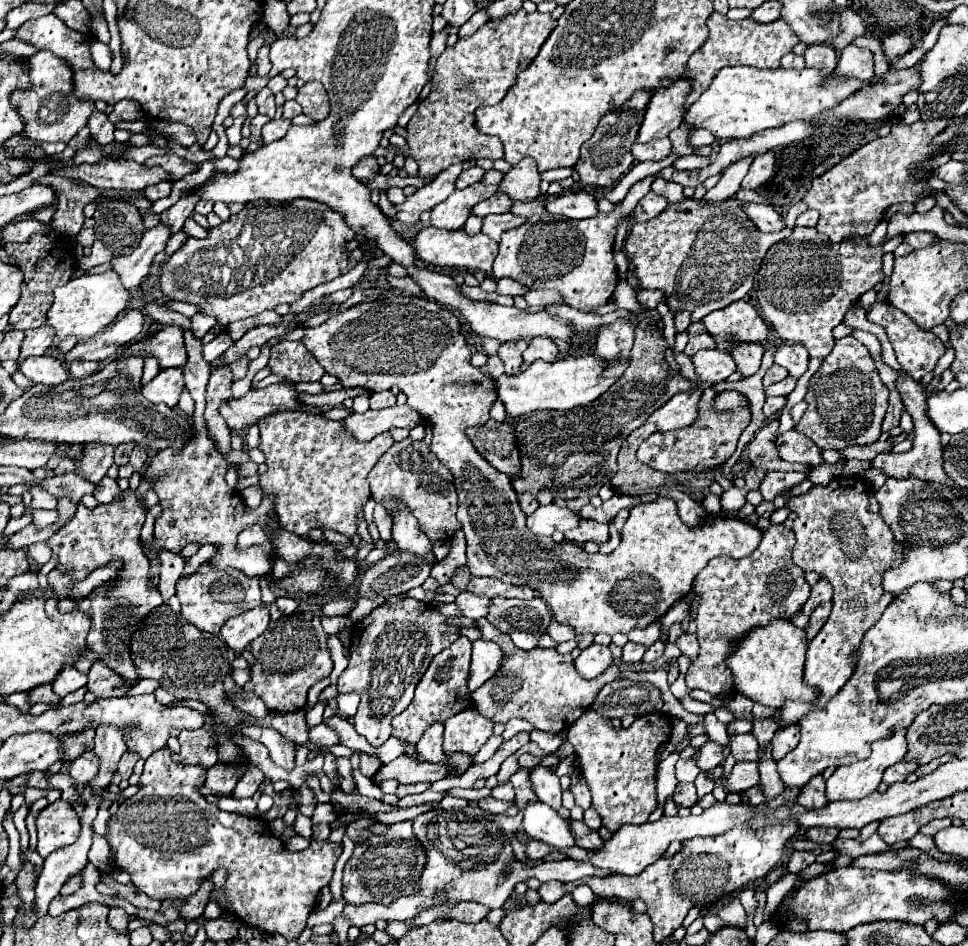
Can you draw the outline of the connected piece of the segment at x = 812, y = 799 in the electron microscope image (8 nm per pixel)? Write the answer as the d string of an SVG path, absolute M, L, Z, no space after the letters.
M815 776L803 786L799 794L799 804L807 810L819 810L821 806L825 806L825 802L829 802L825 798L825 780L823 776Z

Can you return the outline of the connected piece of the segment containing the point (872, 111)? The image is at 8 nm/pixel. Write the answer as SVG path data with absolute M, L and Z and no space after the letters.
M919 68L909 70L889 70L885 82L871 84L851 98L843 100L833 108L833 116L841 120L883 120L893 114L901 104L903 96L911 90L919 90L921 72Z

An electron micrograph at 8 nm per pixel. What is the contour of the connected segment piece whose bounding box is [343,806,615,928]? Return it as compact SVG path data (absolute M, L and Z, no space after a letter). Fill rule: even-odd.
M467 806L467 808L457 808L457 810L431 810L413 820L413 830L415 836L421 840L423 848L427 848L427 866L421 876L421 890L417 894L411 894L407 898L399 898L391 906L383 904L361 904L353 906L347 904L343 910L343 916L353 922L353 926L361 928L365 924L375 924L377 920L409 920L417 916L419 912L427 910L433 902L433 896L441 888L447 898L461 902L461 900L473 900L479 902L487 908L501 908L505 900L511 896L513 888L517 882L525 882L527 878L537 878L541 882L575 882L583 880L587 876L607 876L615 874L611 870L601 870L595 868L589 862L579 862L579 860L559 860L559 862L539 862L535 868L523 868L511 850L511 834L521 826L523 814L517 814L515 818L507 818L503 814L491 814L481 810L479 806ZM513 864L509 878L499 884L501 870Z

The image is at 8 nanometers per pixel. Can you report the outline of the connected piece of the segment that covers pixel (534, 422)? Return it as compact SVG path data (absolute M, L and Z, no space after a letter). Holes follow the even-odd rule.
M653 318L639 322L635 330L635 344L631 348L631 364L619 382L613 384L601 398L569 412L543 410L521 416L513 424L521 454L521 470L511 478L517 494L531 492L537 496L539 490L547 488L553 492L553 504L569 506L579 512L617 472L617 454L625 438L643 426L655 410L669 402L669 398L677 392L687 392L693 386L693 382L683 378L677 370L669 368L665 360L667 342L659 324L655 328L651 328L651 324L655 324ZM575 462L581 462L581 468L573 468Z

